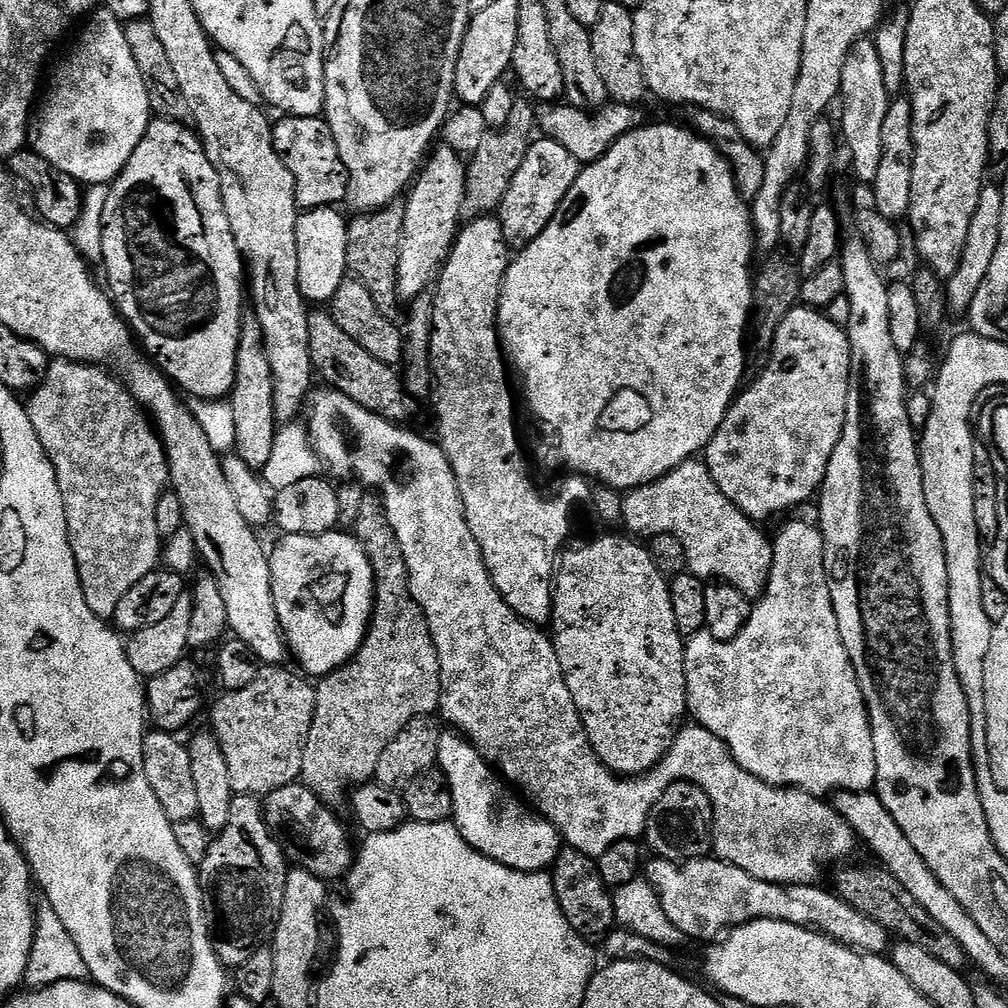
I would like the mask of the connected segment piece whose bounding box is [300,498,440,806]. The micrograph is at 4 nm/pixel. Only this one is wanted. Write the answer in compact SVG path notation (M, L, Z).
M366 498L358 510L354 535L363 546L366 558L376 579L376 598L372 619L364 642L355 656L341 668L334 669L315 685L316 709L310 726L308 741L304 747L300 780L309 790L329 806L337 806L344 800L348 787L367 784L375 777L378 758L382 750L398 738L398 734L417 716L433 715L440 707L440 663L424 611L412 597L408 584L408 567L402 554L396 532L388 525L384 505L379 499Z

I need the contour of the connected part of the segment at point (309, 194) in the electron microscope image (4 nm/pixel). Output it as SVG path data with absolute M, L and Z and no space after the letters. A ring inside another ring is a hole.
M285 115L280 121L272 124L272 145L282 158L286 170L294 174L296 187L296 203L301 209L330 208L343 205L348 199L348 171L338 154L338 142L334 142L334 134L327 120L320 116L290 116Z

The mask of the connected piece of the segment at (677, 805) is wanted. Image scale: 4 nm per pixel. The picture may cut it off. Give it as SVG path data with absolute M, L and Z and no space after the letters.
M691 782L672 784L656 800L648 816L648 844L661 860L698 860L707 857L712 847L712 799Z

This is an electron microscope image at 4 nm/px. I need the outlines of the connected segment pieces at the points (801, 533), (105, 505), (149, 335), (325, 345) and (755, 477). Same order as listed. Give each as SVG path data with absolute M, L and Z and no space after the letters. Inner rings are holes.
M796 520L788 524L772 540L772 569L768 586L764 595L753 603L752 613L742 626L740 633L732 640L719 640L706 630L697 636L687 637L684 646L684 673L688 683L688 710L699 727L710 730L723 742L730 754L750 774L754 774L767 784L785 788L801 788L812 796L821 798L837 792L871 792L876 786L878 762L874 752L874 734L868 717L868 703L864 700L862 686L858 682L858 674L852 665L850 654L842 642L842 634L838 630L838 618L834 614L832 595L828 585L828 571L824 569L824 535L815 523L807 524L804 520Z
M53 359L48 365L48 373L44 383L27 397L26 407L28 417L42 442L42 450L56 467L56 481L62 494L62 502L66 510L66 526L68 527L68 545L74 550L74 562L78 566L78 578L82 586L82 594L86 598L86 606L94 610L98 619L105 622L111 621L111 616L116 611L121 611L122 605L127 601L129 594L136 589L138 582L146 578L146 574L157 571L162 560L162 541L158 534L156 511L160 505L161 496L165 495L169 487L168 459L164 453L164 445L143 408L132 399L127 387L109 369L95 364L78 364L75 360Z
M163 118L153 119L142 140L134 146L134 152L130 154L124 168L112 181L102 214L103 264L104 272L108 275L107 291L120 315L124 317L128 327L132 329L135 339L139 341L143 351L151 357L156 367L172 381L181 393L189 392L190 395L197 396L195 398L197 401L224 400L231 393L236 381L238 342L240 341L240 331L244 329L246 315L246 309L244 309L244 304L246 308L246 265L234 242L230 222L226 218L226 210L220 193L220 176L216 173L216 167L212 165L210 158L204 153L203 140L187 123Z
M309 311L308 349L315 375L320 375L331 391L340 392L384 420L408 422L404 420L411 418L414 402L404 387L401 373L393 365L374 358L374 354L366 354L366 350L362 350L362 346L358 346L327 311Z
M797 306L786 314L766 357L768 365L764 373L732 401L722 426L718 426L714 438L702 453L718 490L722 490L738 510L757 522L765 522L779 512L788 512L806 503L823 488L834 446L838 446L842 438L852 381L847 331L830 322L823 311L807 306Z

